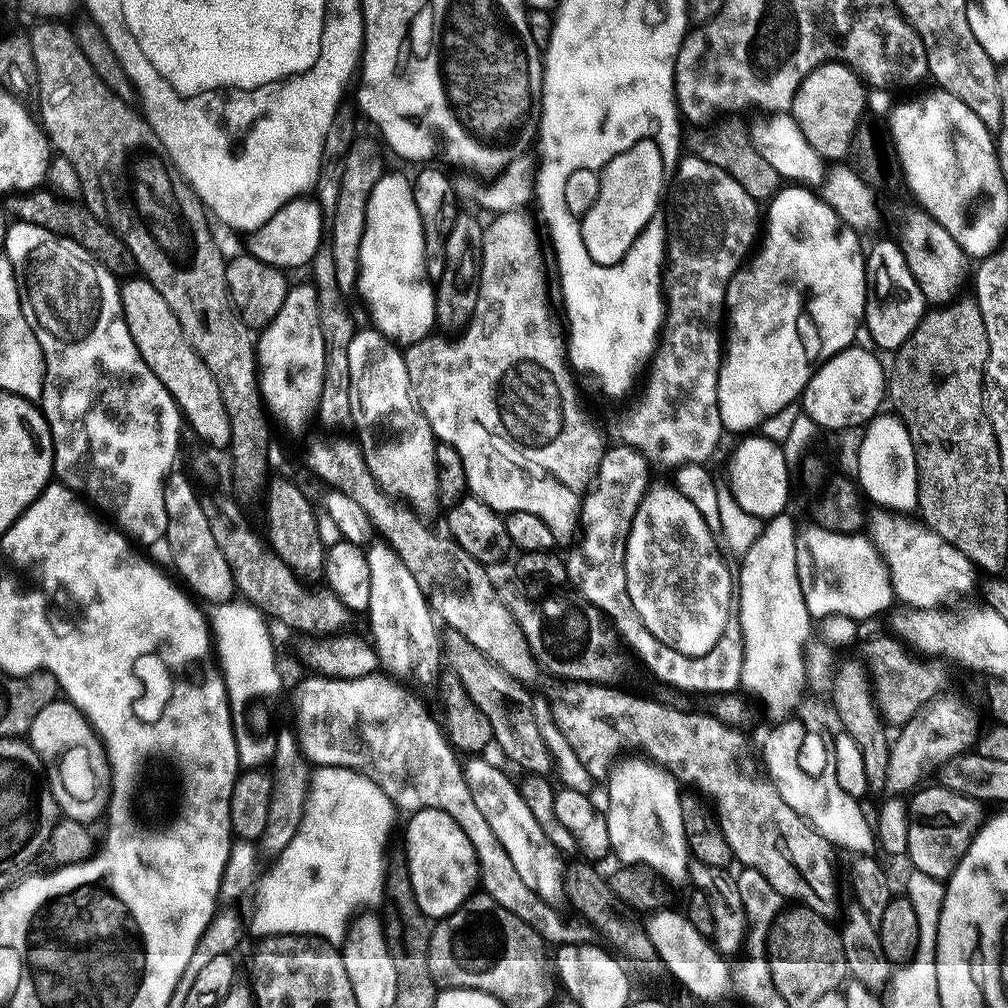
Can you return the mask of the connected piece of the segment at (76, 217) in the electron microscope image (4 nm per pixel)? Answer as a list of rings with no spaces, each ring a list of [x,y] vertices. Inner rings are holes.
[[[33,190],[27,194],[12,194],[7,197],[7,211],[19,223],[42,226],[51,232],[59,232],[60,235],[78,242],[90,253],[106,270],[110,270],[117,278],[128,278],[137,271],[136,260],[130,254],[130,250],[122,242],[122,238],[112,231],[101,217],[95,216],[91,210],[85,208],[80,202],[65,202],[50,190]]]

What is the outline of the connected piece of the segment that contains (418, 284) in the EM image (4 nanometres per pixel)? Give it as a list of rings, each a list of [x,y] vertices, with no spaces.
[[[385,171],[384,176],[378,178],[378,186],[374,186],[370,194],[360,247],[359,292],[369,314],[372,315],[371,323],[376,331],[381,332],[387,340],[391,340],[397,346],[418,343],[431,333],[428,331],[436,324],[436,293],[433,285],[426,279],[424,270],[422,222],[418,218],[418,206],[414,206],[412,181],[400,172]]]

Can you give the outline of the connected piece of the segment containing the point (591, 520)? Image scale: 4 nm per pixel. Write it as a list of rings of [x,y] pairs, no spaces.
[[[609,447],[605,451],[590,495],[582,508],[582,528],[583,531],[584,528],[586,530],[583,559],[588,564],[593,561],[608,560],[608,558],[612,562],[624,562],[624,549],[628,545],[628,532],[632,529],[634,514],[638,514],[638,506],[650,487],[648,459],[634,448],[619,447]]]

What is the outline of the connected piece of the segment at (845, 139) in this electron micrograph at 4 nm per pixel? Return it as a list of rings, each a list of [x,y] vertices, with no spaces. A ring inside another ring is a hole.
[[[839,62],[820,65],[798,86],[790,115],[798,122],[802,138],[806,138],[806,142],[810,142],[810,146],[814,146],[816,153],[825,161],[843,161],[847,157],[854,130],[866,112],[864,91],[864,81],[848,65]]]

